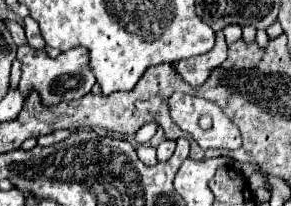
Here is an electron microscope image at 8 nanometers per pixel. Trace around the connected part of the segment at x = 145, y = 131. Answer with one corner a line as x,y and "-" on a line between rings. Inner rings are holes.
153,122
153,124
145,124
137,134
135,134
135,140
139,142
139,144
145,144
145,142
149,142
153,136
155,136
155,132
157,132
157,124

